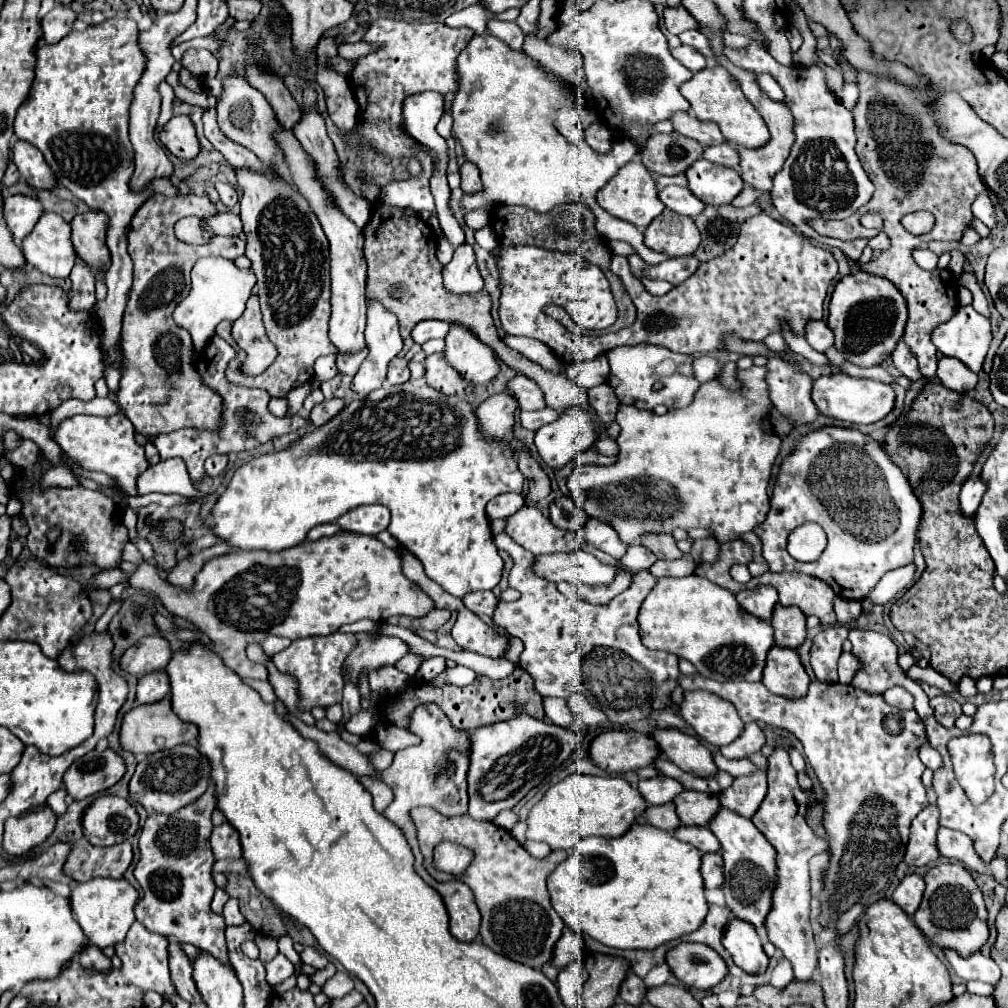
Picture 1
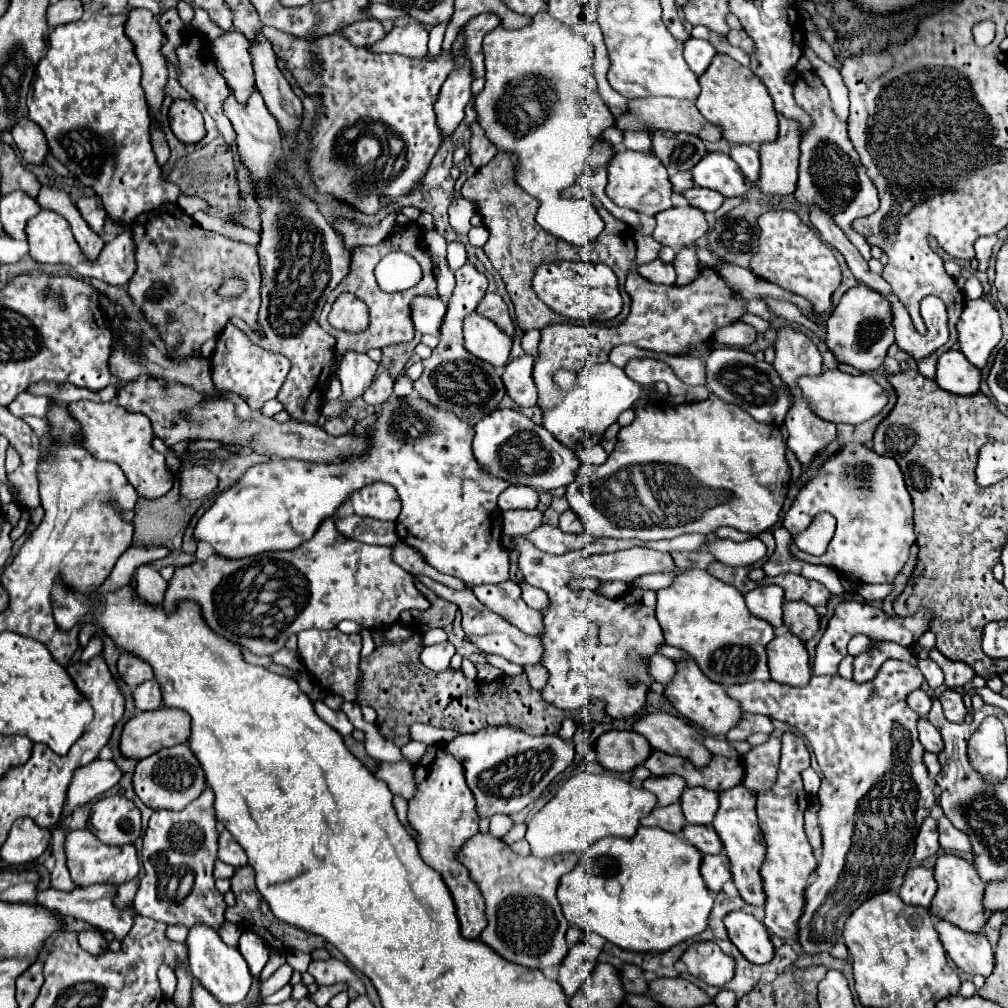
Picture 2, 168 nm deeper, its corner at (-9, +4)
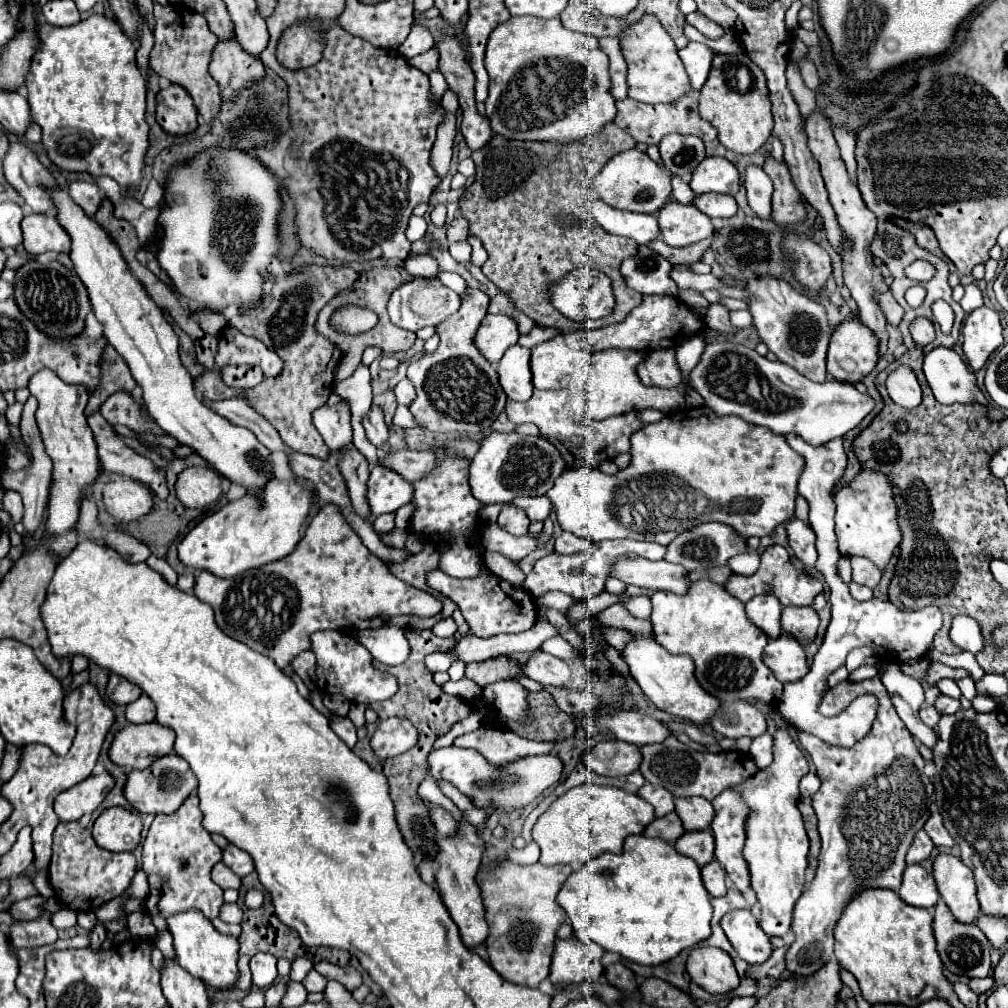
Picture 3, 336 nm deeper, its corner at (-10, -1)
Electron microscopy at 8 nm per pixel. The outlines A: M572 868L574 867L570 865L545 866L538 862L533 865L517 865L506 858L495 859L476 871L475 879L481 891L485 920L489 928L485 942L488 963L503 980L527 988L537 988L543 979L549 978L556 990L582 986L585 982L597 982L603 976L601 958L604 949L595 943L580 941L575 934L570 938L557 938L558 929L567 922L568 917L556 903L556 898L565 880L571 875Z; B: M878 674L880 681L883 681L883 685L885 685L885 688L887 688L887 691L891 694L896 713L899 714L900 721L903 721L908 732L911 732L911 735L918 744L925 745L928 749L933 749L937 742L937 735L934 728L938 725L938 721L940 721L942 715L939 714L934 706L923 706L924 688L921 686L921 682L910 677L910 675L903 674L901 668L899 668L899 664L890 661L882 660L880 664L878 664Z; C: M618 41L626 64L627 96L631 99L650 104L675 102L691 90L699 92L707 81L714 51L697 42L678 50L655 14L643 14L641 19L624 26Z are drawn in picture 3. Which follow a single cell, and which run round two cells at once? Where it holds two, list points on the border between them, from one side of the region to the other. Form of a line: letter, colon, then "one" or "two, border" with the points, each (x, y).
A: two, border (558, 938), (554, 942), (550, 969), (547, 973), (548, 977)
B: two, border (922, 705), (918, 711), (918, 716), (933, 728)
C: two, border (678, 50), (677, 54), (692, 89)

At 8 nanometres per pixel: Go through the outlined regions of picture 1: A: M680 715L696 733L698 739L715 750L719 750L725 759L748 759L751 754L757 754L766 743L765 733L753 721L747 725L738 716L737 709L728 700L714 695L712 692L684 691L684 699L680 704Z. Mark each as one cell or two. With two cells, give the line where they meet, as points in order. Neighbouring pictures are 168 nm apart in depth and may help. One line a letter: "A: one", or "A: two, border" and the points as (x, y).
A: two, border (746, 725), (734, 740), (719, 750)

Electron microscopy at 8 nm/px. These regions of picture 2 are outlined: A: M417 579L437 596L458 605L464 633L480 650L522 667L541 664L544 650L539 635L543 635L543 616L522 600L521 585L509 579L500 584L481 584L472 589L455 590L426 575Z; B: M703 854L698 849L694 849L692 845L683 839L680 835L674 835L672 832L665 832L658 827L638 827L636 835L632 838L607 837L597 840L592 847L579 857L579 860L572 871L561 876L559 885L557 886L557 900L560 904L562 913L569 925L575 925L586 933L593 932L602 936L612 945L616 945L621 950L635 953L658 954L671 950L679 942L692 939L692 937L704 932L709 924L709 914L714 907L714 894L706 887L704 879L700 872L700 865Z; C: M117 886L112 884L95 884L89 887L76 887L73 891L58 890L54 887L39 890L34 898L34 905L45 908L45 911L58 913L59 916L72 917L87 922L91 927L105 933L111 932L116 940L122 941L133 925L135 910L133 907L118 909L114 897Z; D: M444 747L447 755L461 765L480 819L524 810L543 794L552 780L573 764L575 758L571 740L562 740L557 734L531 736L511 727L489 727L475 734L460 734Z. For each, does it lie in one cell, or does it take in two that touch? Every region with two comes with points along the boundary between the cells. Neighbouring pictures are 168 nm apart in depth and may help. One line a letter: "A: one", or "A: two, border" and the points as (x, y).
A: two, border (472, 589), (473, 593), (493, 611), (508, 619), (524, 632), (538, 637)
B: one
C: one
D: one

